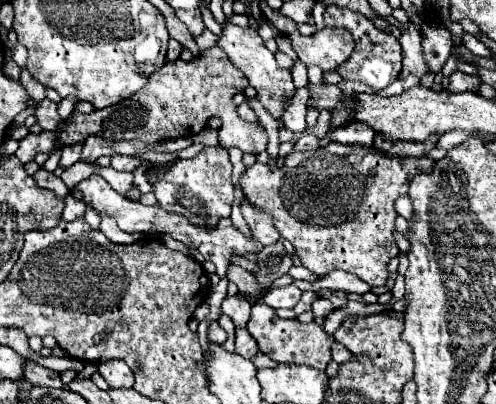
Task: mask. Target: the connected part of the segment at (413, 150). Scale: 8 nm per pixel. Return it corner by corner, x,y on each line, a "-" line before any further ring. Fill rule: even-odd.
376,137
374,139
374,145
376,151
384,151
386,155
404,155
404,157
420,157
424,151
430,151
434,149
434,143
438,139
432,137
432,139
426,139
426,141
388,141
388,139
380,139

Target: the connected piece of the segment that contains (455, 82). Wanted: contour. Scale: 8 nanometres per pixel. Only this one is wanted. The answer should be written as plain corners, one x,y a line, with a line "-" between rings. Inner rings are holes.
454,71
452,75
450,75
450,85
446,87
446,91
452,91
452,93
460,93
460,91
476,91
476,83
478,83
480,79
476,79
476,77
470,77
470,75
466,75
466,73
462,73
462,71

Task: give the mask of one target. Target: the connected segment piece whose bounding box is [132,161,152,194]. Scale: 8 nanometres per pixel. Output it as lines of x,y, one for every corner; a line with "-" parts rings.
144,161
144,163
139,168
132,172
134,176
133,183
136,188
141,192
141,194
150,193
152,191
151,185
147,181
147,178
144,174
147,167
148,162

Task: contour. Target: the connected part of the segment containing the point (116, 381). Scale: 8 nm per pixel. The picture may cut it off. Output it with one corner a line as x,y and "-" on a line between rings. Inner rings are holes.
108,361
100,365
100,375
110,387
132,387
134,375
124,361

